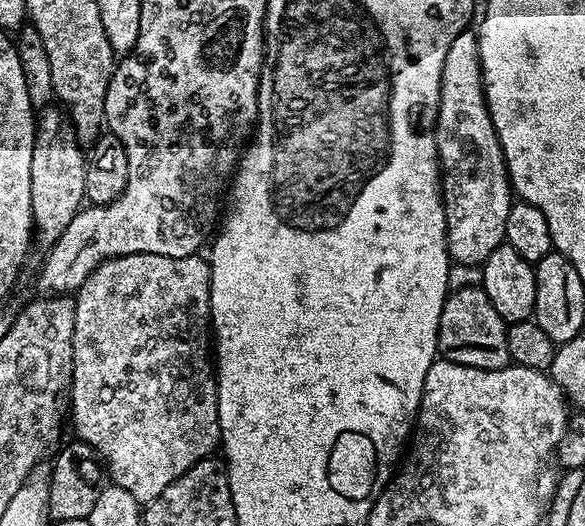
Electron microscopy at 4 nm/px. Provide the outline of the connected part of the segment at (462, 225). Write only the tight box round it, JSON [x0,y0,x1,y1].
[436,30,514,265]

